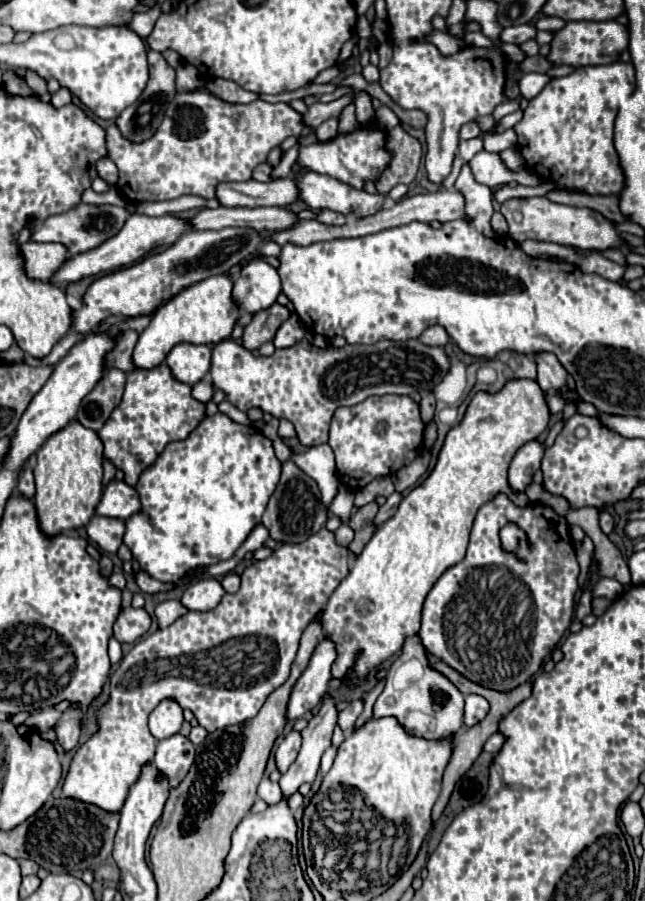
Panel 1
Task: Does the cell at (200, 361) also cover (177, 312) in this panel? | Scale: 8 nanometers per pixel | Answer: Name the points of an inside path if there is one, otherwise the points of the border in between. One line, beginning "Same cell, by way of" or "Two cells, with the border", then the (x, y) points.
Two cells, with the border (164, 362), (170, 350), (178, 344), (187, 342), (188, 344), (212, 346)

